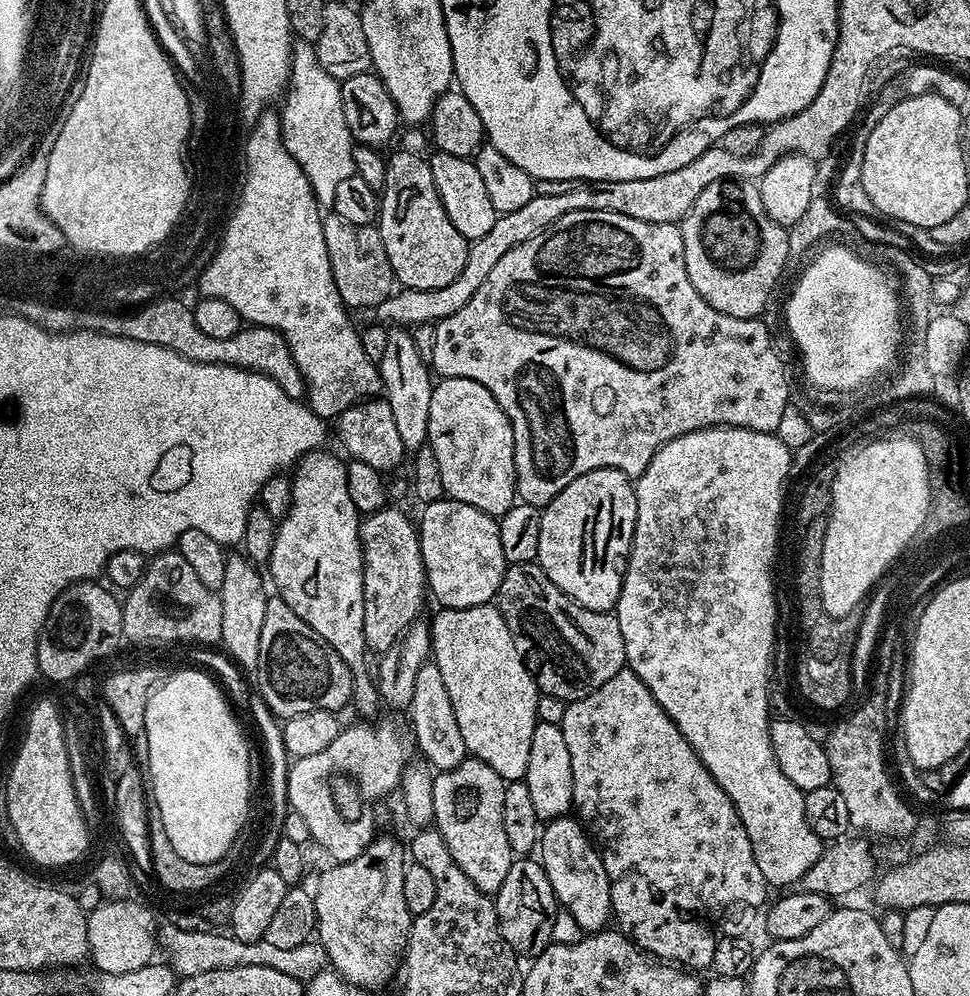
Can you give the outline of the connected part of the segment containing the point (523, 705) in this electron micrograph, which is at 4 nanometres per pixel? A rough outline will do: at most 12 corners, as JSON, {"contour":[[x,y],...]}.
{"contour":[[495,603],[440,608],[442,670],[469,757],[523,780],[536,680]]}

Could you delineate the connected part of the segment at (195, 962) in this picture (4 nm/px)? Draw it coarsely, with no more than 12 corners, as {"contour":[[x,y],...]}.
{"contour":[[164,926],[158,944],[180,978],[273,966],[279,946],[224,930]]}

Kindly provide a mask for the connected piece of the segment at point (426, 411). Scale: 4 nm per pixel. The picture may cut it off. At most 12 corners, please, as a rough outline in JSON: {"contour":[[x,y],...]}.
{"contour":[[391,329],[378,362],[402,446],[428,442],[429,361],[411,331]]}

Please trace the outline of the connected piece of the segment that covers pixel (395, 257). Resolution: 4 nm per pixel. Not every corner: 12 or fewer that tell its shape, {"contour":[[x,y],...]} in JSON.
{"contour":[[389,155],[378,227],[395,283],[438,290],[470,242],[427,159]]}

